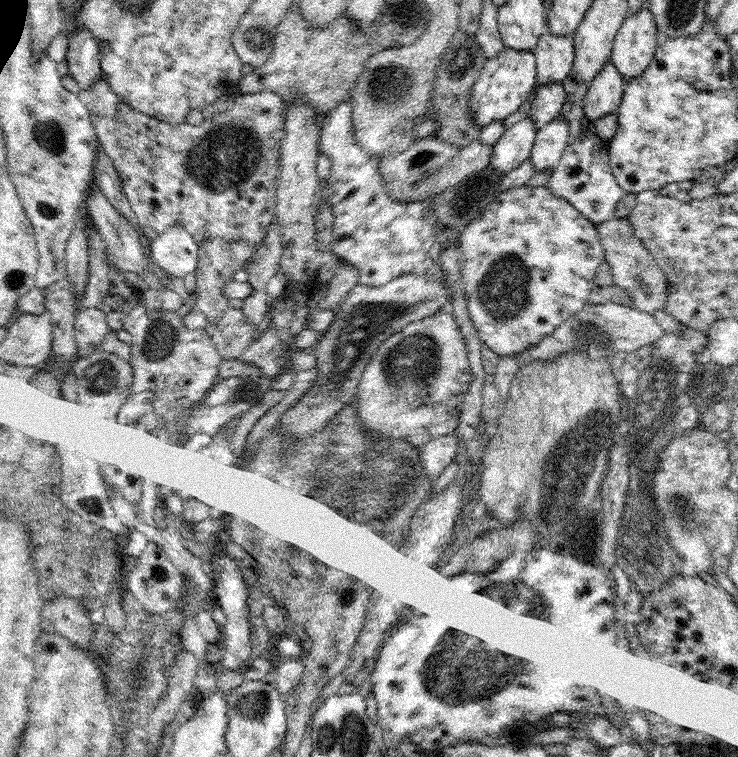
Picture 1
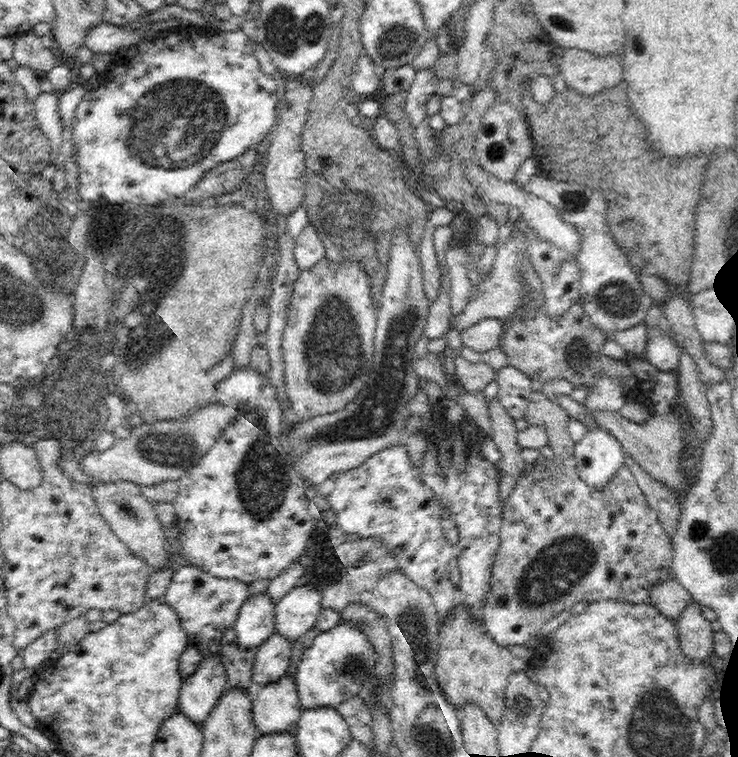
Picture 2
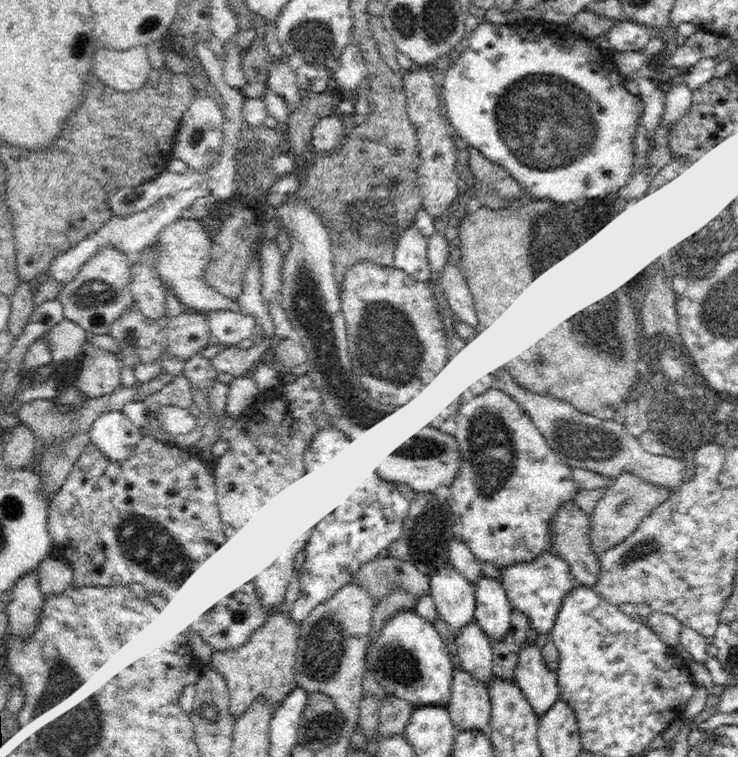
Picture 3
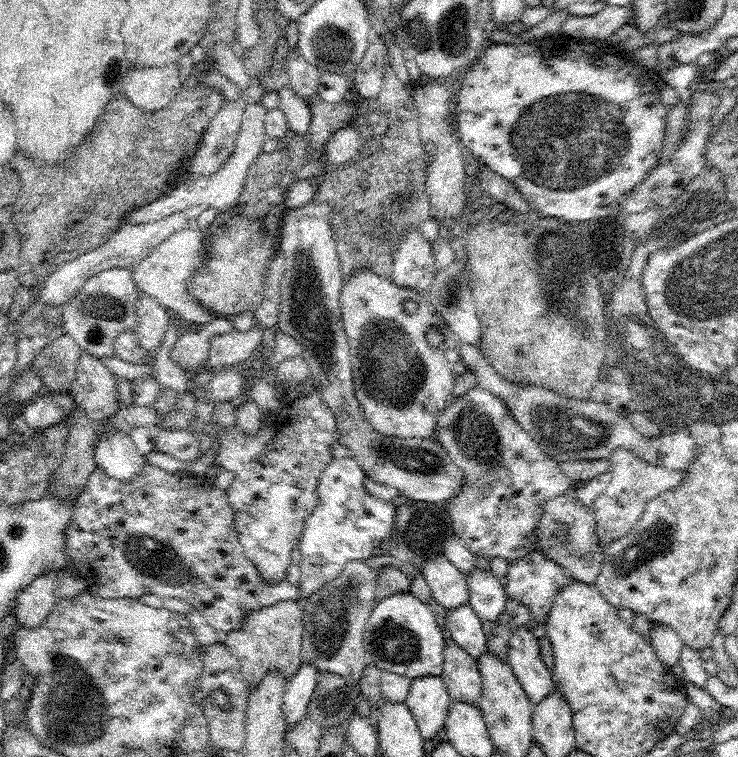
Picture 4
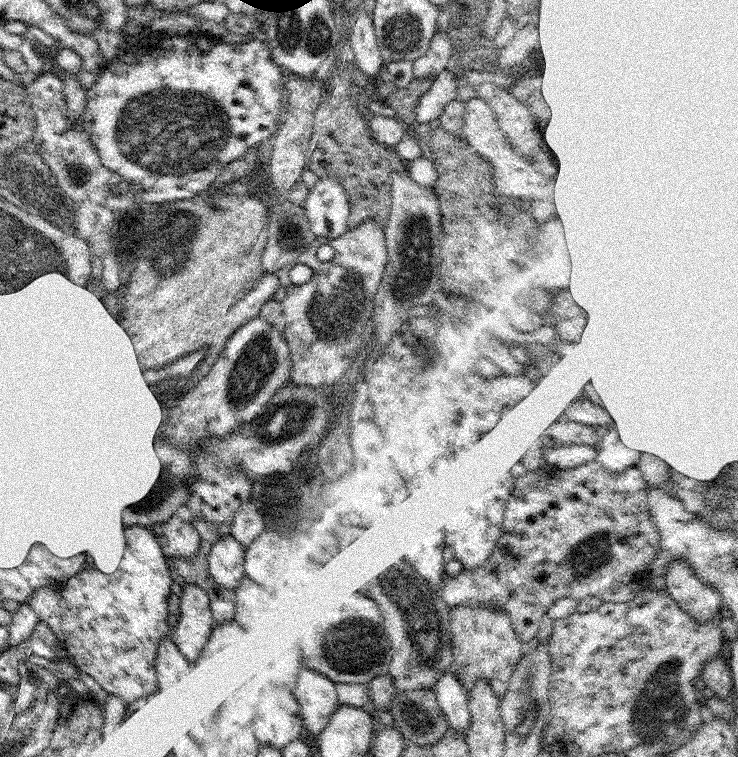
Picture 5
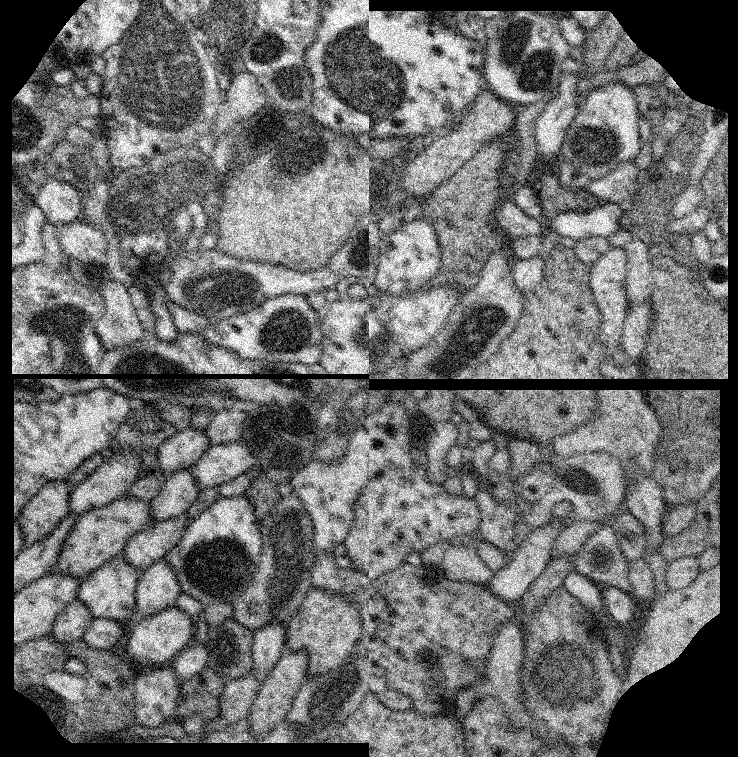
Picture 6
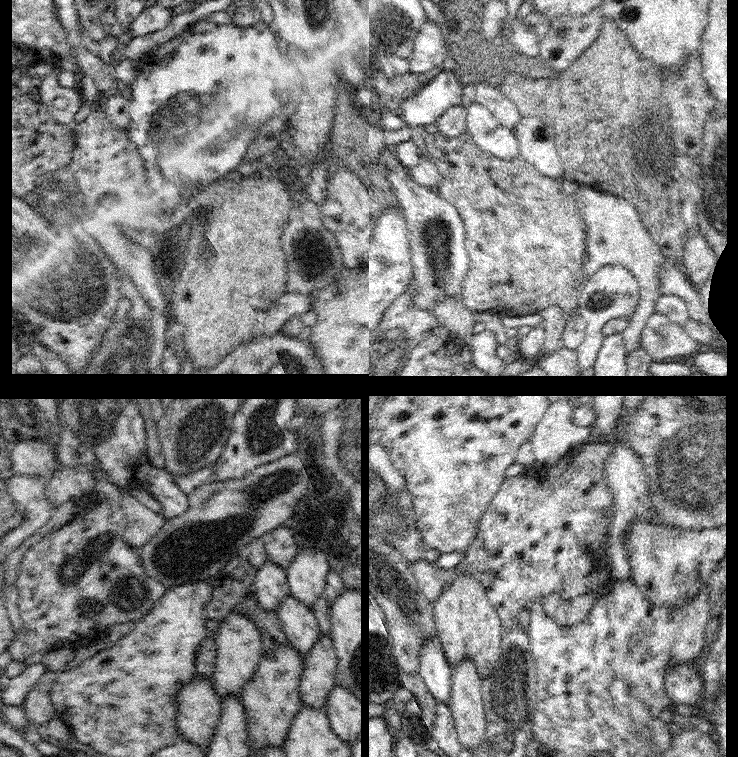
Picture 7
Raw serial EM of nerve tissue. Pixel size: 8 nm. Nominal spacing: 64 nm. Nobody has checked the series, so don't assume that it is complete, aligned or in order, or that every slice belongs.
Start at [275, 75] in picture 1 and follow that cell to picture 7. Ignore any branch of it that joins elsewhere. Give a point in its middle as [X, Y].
[466, 622]

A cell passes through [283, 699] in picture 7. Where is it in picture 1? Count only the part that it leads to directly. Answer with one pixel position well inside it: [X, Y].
[593, 43]

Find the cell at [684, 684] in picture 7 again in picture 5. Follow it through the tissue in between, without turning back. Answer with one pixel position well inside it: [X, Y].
[717, 676]

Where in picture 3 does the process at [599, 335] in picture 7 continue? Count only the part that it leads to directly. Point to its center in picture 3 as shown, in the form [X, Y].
[99, 295]

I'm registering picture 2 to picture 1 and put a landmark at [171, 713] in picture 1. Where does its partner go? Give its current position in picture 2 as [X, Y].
[470, 15]

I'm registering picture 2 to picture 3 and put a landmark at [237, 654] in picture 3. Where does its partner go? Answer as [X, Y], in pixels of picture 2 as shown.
[495, 643]

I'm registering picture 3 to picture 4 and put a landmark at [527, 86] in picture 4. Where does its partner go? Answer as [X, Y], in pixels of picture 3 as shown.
[504, 64]

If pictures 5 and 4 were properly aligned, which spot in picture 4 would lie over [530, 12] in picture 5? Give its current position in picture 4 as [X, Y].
[217, 20]

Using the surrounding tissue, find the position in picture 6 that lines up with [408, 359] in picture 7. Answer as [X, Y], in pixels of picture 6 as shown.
[382, 410]

